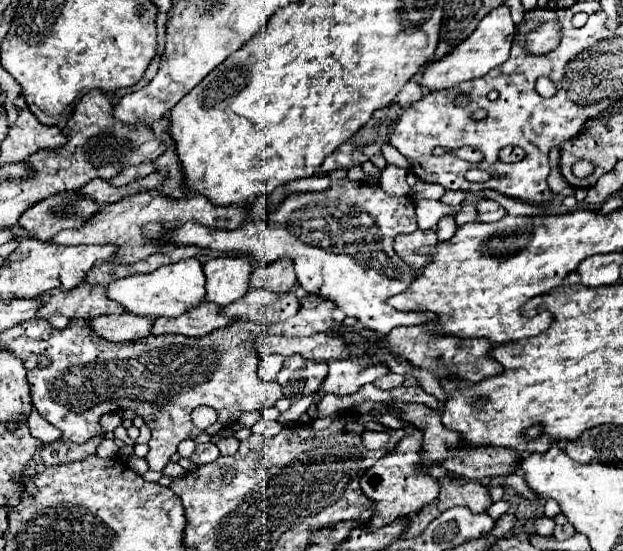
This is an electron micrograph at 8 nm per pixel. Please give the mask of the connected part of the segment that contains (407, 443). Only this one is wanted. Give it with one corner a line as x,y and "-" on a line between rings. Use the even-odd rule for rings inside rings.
420,430
408,432
390,454
380,458
376,462
376,466
372,466
370,470
366,470
362,474
360,488
374,502
374,514
370,516
370,522
366,524
368,530
382,528
398,518
420,512
426,504
430,504
432,500
438,498
440,488
438,488
436,480
432,476
420,472
420,466
418,466
420,444
422,444
422,432

